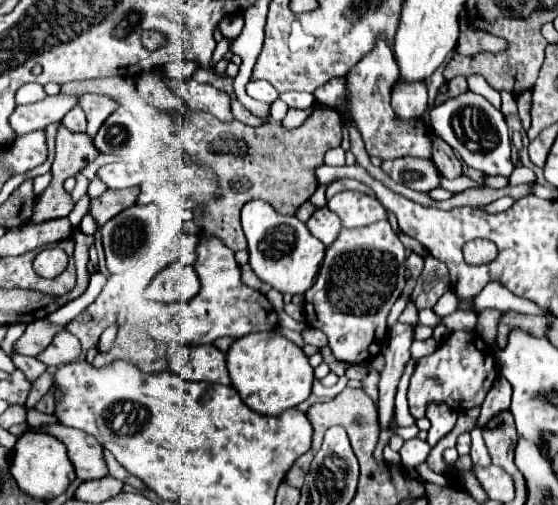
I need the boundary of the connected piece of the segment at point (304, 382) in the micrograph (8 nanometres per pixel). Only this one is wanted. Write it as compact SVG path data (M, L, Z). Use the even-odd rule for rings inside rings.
M279 331L249 333L235 339L227 351L227 369L231 385L237 389L243 403L261 415L279 415L285 409L297 407L309 397L313 385L313 367L307 355Z

